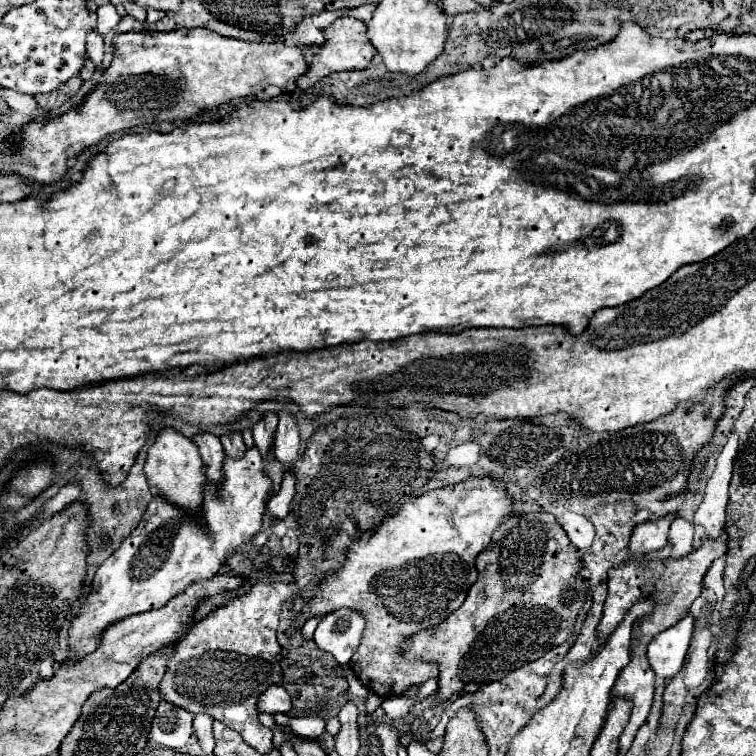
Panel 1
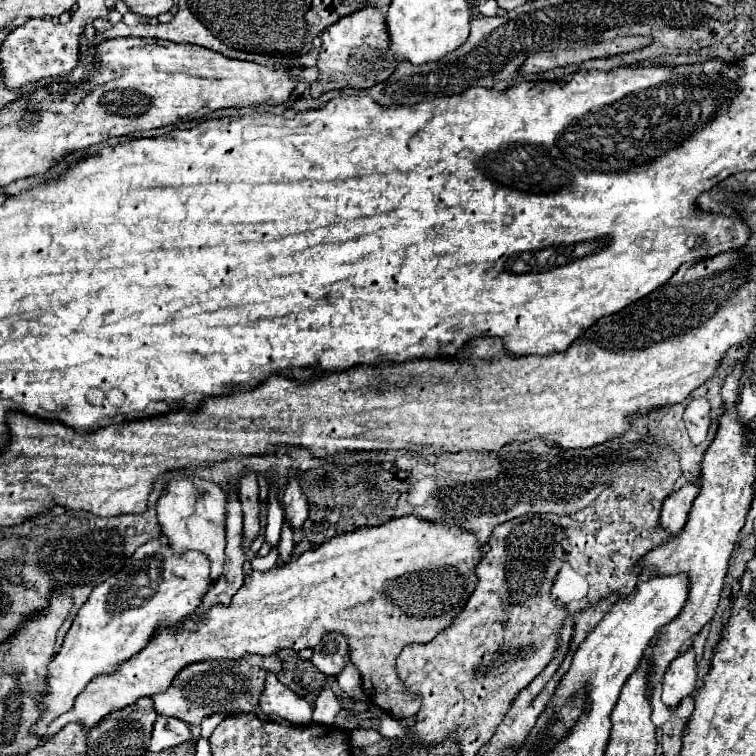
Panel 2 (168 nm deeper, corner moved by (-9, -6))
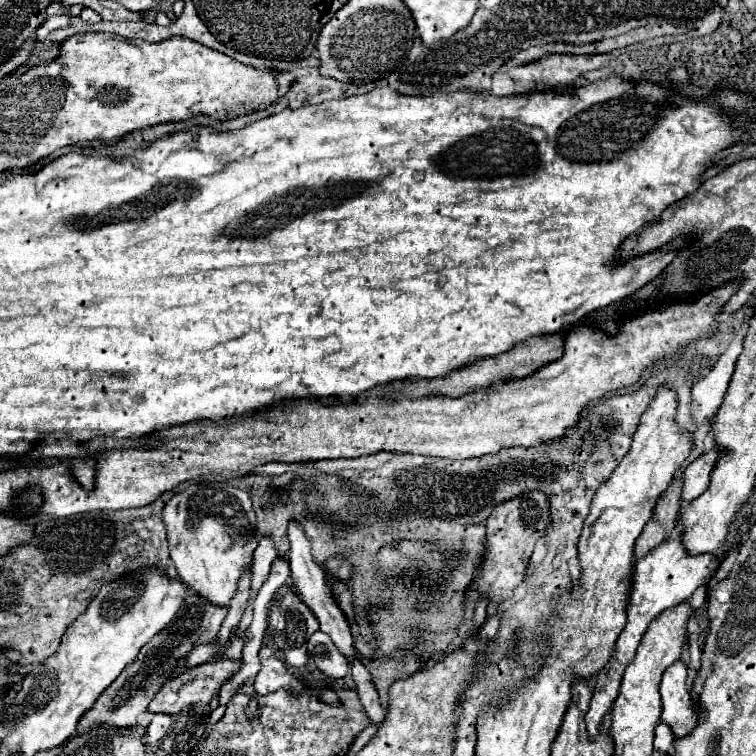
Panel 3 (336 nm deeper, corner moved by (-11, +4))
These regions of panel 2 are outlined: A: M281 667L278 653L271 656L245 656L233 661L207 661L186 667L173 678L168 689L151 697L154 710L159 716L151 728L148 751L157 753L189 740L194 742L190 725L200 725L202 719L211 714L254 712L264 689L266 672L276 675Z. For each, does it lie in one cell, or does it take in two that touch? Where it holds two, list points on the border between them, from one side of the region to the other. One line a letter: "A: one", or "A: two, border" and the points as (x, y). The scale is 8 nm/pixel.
A: two, border (159, 715), (173, 716), (189, 725)

